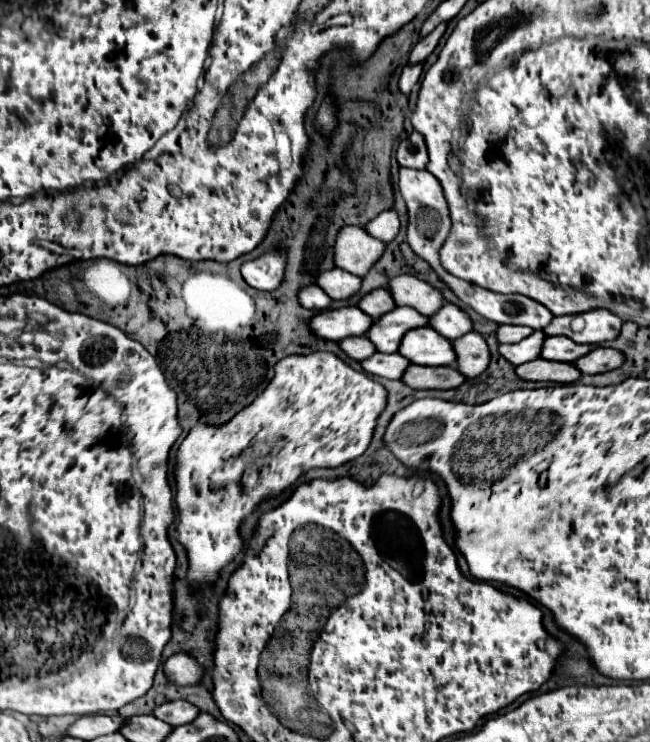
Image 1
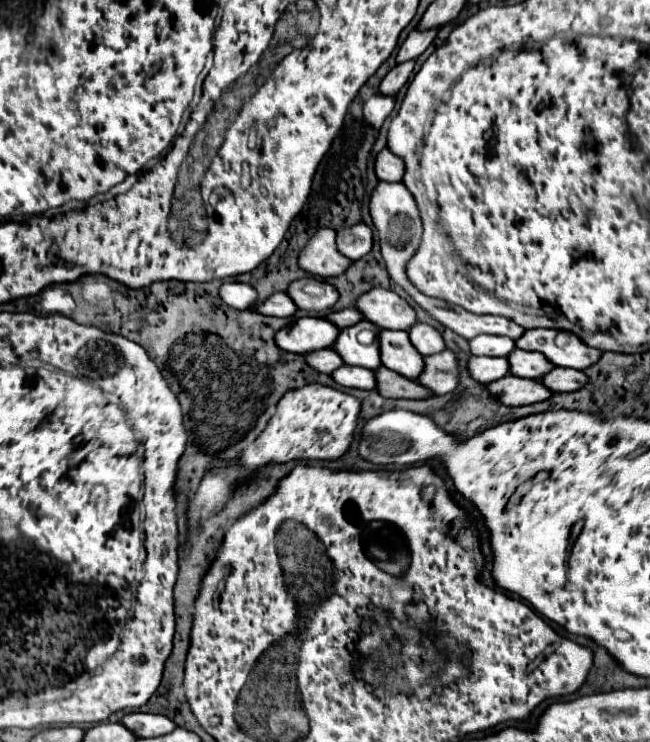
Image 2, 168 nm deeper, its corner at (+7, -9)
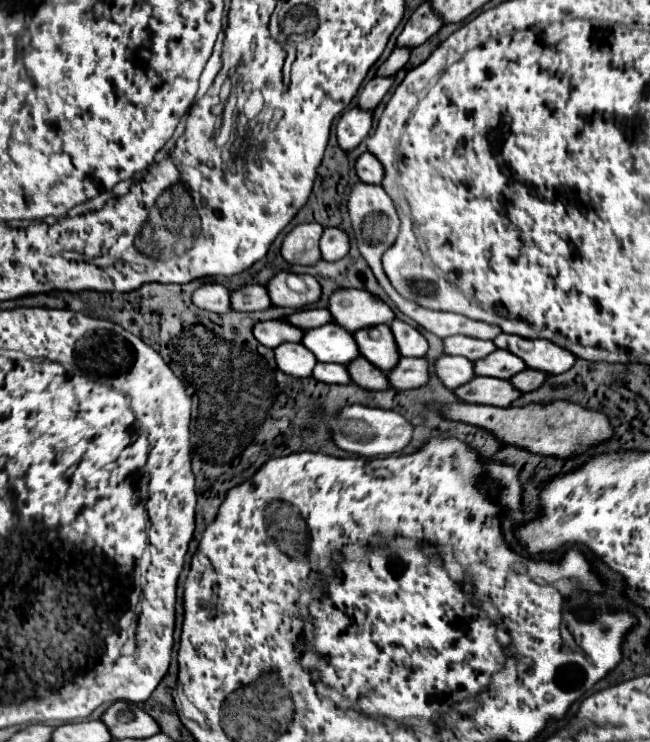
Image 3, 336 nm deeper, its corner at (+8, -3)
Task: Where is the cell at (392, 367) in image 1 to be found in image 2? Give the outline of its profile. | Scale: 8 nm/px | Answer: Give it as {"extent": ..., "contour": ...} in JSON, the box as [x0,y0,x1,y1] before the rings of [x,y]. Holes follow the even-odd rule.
{"extent":[331,366,377,390],"contour":[[[339,366],[331,372],[331,378],[341,384],[343,388],[359,388],[359,390],[375,390],[377,382],[373,376],[373,370],[359,368],[359,366]]]}

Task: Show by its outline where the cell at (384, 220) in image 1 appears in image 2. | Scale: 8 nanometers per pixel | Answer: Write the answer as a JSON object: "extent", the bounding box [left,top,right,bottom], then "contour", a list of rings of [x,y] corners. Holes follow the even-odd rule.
{"extent":[337,222,371,260],"contour":[[[363,222],[349,228],[341,228],[337,232],[337,250],[341,250],[341,254],[345,254],[345,258],[349,260],[359,260],[361,256],[365,256],[371,250],[371,244],[371,228]]]}

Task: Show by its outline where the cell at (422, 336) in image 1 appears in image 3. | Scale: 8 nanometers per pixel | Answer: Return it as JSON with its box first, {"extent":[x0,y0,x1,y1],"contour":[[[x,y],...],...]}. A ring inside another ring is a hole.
{"extent":[354,324,402,372],"contour":[[[380,324],[372,328],[362,328],[354,332],[354,336],[360,344],[360,354],[364,354],[374,366],[382,368],[384,372],[390,372],[398,366],[402,356],[396,348],[396,340],[392,336],[390,326]]]}

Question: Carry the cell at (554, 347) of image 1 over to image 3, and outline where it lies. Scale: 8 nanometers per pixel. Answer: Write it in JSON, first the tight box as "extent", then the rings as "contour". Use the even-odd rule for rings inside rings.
{"extent":[476,350,528,380],"contour":[[[496,350],[492,352],[492,356],[486,356],[484,360],[476,360],[476,376],[492,376],[492,378],[510,380],[514,374],[526,368],[528,366],[522,358],[506,350]]]}

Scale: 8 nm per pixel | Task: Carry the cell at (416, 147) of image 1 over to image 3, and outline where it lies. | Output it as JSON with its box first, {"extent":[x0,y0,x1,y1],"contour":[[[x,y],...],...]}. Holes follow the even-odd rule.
{"extent":[356,152,384,184],"contour":[[[366,152],[358,158],[356,162],[356,172],[360,176],[362,182],[368,182],[368,184],[380,184],[382,178],[384,178],[384,166],[380,160],[376,160],[374,154]]]}

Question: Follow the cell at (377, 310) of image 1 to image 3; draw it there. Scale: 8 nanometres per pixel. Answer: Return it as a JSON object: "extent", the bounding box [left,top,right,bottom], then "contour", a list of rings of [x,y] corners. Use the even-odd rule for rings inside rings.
{"extent":[288,308,332,330],"contour":[[[312,308],[312,310],[300,310],[288,316],[288,320],[292,324],[302,324],[302,330],[310,330],[310,328],[318,328],[332,322],[332,314],[328,308]]]}

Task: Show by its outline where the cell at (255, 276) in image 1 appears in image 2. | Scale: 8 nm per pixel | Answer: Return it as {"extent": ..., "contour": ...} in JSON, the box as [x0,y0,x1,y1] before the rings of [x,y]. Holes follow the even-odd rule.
{"extent":[219,282,257,310],"contour":[[[241,282],[221,284],[219,296],[229,308],[235,308],[235,310],[247,310],[257,300],[257,292],[249,284],[241,284]]]}

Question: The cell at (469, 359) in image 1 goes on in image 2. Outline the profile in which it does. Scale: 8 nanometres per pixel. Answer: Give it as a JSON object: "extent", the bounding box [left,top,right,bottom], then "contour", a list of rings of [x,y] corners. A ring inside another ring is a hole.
{"extent":[417,350,457,396],"contour":[[[451,350],[425,356],[423,362],[425,362],[425,368],[417,378],[421,386],[425,386],[437,396],[447,394],[457,386],[457,364],[455,364],[455,354]]]}

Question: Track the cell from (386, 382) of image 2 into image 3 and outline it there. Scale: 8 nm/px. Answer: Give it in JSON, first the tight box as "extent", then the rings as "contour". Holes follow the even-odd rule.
{"extent":[348,356,392,390],"contour":[[[364,356],[352,360],[352,364],[348,364],[348,370],[352,372],[352,380],[360,384],[362,388],[368,388],[368,390],[390,390],[392,388],[388,376],[384,376],[384,372],[376,368],[372,362],[368,362]]]}

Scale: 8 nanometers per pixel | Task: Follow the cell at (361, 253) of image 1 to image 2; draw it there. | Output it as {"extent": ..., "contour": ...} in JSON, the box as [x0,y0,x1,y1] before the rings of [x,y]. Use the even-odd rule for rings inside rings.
{"extent":[297,228,351,278],"contour":[[[319,228],[299,252],[297,264],[309,274],[327,278],[343,274],[351,266],[351,260],[335,248],[335,232],[331,228]]]}

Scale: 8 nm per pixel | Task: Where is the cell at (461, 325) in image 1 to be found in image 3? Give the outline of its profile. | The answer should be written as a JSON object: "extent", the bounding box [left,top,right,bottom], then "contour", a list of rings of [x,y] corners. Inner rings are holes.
{"extent":[390,320,428,356],"contour":[[[394,320],[390,328],[396,336],[396,344],[402,356],[424,356],[428,352],[428,340],[414,326],[402,320]]]}

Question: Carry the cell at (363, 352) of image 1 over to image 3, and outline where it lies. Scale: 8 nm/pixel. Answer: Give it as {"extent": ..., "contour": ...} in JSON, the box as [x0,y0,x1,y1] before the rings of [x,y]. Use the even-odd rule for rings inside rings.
{"extent":[276,344,316,376],"contour":[[[280,344],[276,350],[276,362],[280,366],[280,370],[292,374],[292,376],[310,376],[314,366],[316,366],[316,356],[312,352],[308,352],[308,348],[304,344]]]}

